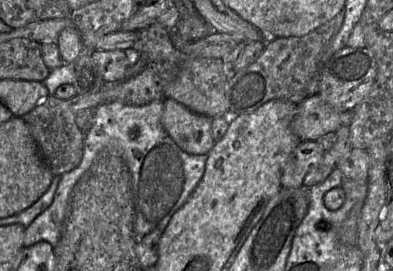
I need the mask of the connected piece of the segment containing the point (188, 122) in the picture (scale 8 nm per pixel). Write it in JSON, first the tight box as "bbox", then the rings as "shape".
{"bbox":[161,99,216,155],"shape":[[[164,99],[161,123],[175,143],[186,153],[207,155],[216,141],[212,136],[213,118],[193,112],[183,104]]]}

